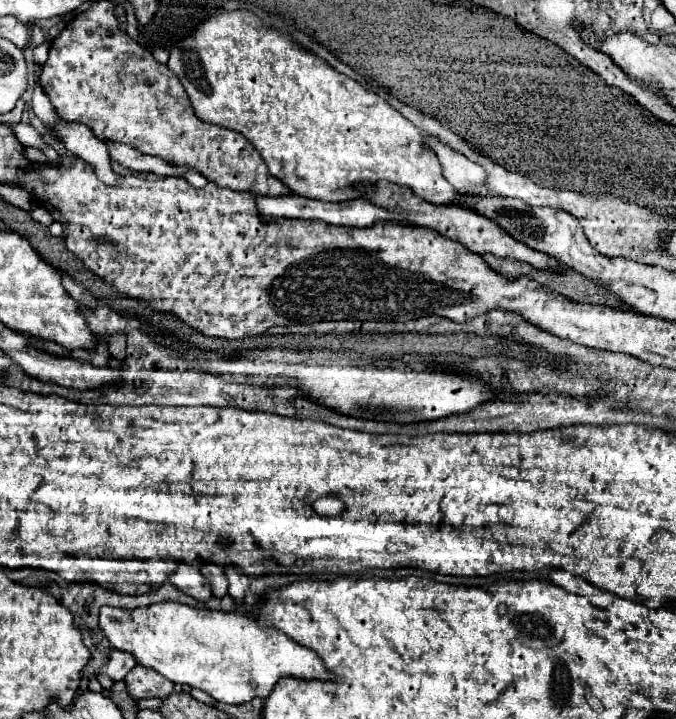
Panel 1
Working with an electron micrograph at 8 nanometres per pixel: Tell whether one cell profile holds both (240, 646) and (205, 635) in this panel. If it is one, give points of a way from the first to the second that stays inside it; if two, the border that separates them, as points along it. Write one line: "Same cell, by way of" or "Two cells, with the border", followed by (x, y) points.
Same cell, by way of (230, 644)

